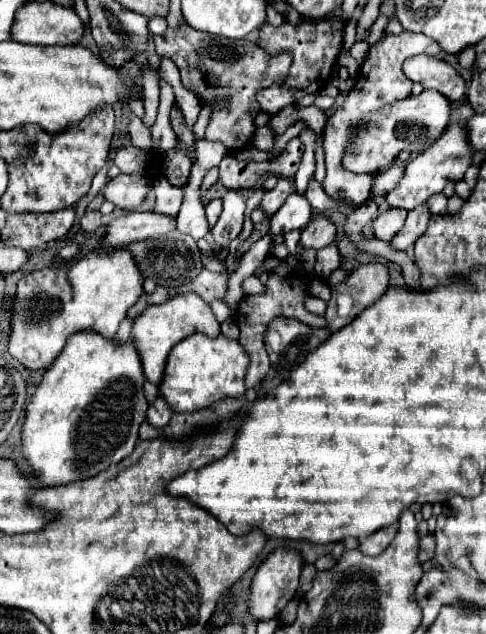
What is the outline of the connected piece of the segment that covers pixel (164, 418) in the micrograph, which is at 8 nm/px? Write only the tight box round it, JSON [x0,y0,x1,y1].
[148,397,174,429]

